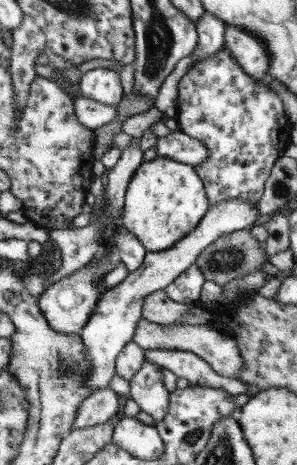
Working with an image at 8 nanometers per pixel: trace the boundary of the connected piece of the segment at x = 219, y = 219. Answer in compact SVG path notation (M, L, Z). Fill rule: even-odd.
M231 198L221 201L220 204L212 206L196 230L188 234L186 238L179 240L176 246L163 252L148 252L141 268L131 271L120 284L103 294L81 333L88 349L88 356L93 363L87 387L95 392L97 389L111 386L111 379L116 375L116 359L121 355L125 346L134 340L137 327L143 318L145 296L159 292L159 290L166 290L183 272L196 264L199 255L213 242L224 235L242 229L250 229L261 215L260 203L254 204L253 201L246 200L246 198Z

